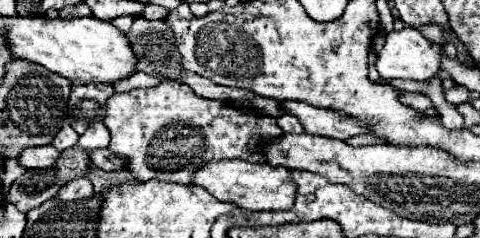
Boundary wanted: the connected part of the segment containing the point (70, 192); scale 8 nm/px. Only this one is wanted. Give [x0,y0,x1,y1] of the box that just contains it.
[58,175,92,201]

